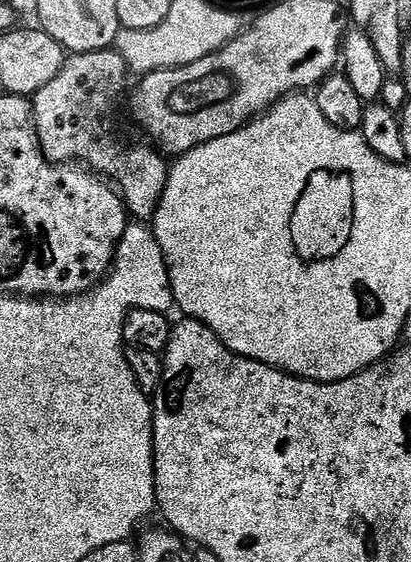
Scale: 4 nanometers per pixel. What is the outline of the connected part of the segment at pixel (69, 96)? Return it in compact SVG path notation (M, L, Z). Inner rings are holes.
M114 47L70 54L64 60L61 71L57 71L57 76L33 94L33 120L39 135L39 146L49 161L78 163L92 173L98 173L113 183L132 218L151 219L165 191L169 165L163 162L164 154L150 144L122 145L111 134L111 120L123 97L127 77L127 65Z

